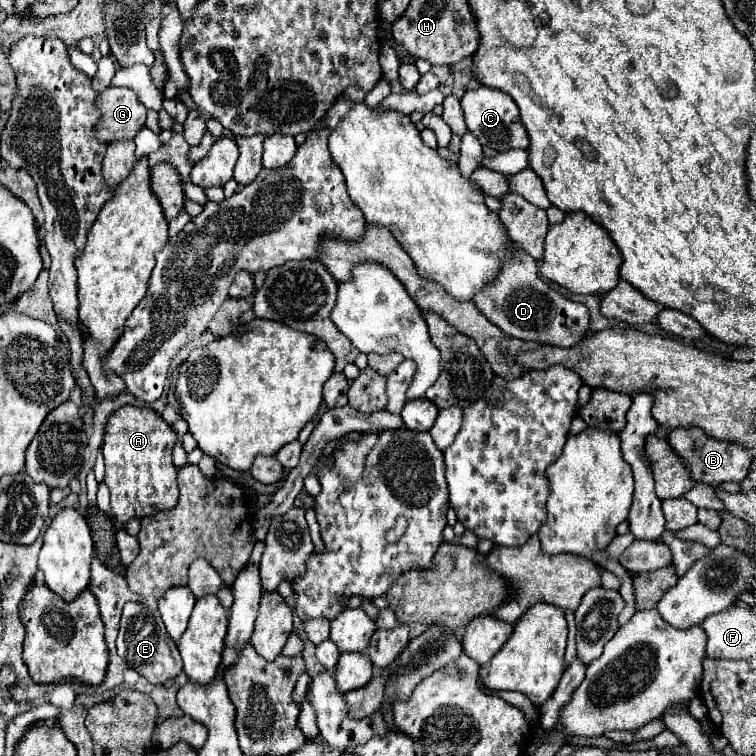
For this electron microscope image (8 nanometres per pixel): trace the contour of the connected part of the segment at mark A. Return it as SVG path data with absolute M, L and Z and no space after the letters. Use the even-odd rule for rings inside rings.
M126 406L110 414L102 442L106 462L104 482L112 492L112 516L126 524L130 518L144 518L160 510L170 510L178 502L176 466L172 464L174 430L150 408Z

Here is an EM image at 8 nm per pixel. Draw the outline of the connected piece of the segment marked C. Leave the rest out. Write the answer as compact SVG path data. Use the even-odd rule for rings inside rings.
M482 86L478 90L466 92L462 98L462 110L466 116L468 130L480 140L482 146L488 146L496 152L508 152L508 150L528 150L530 138L528 132L520 120L520 112L516 102L502 90L494 90L488 86Z

